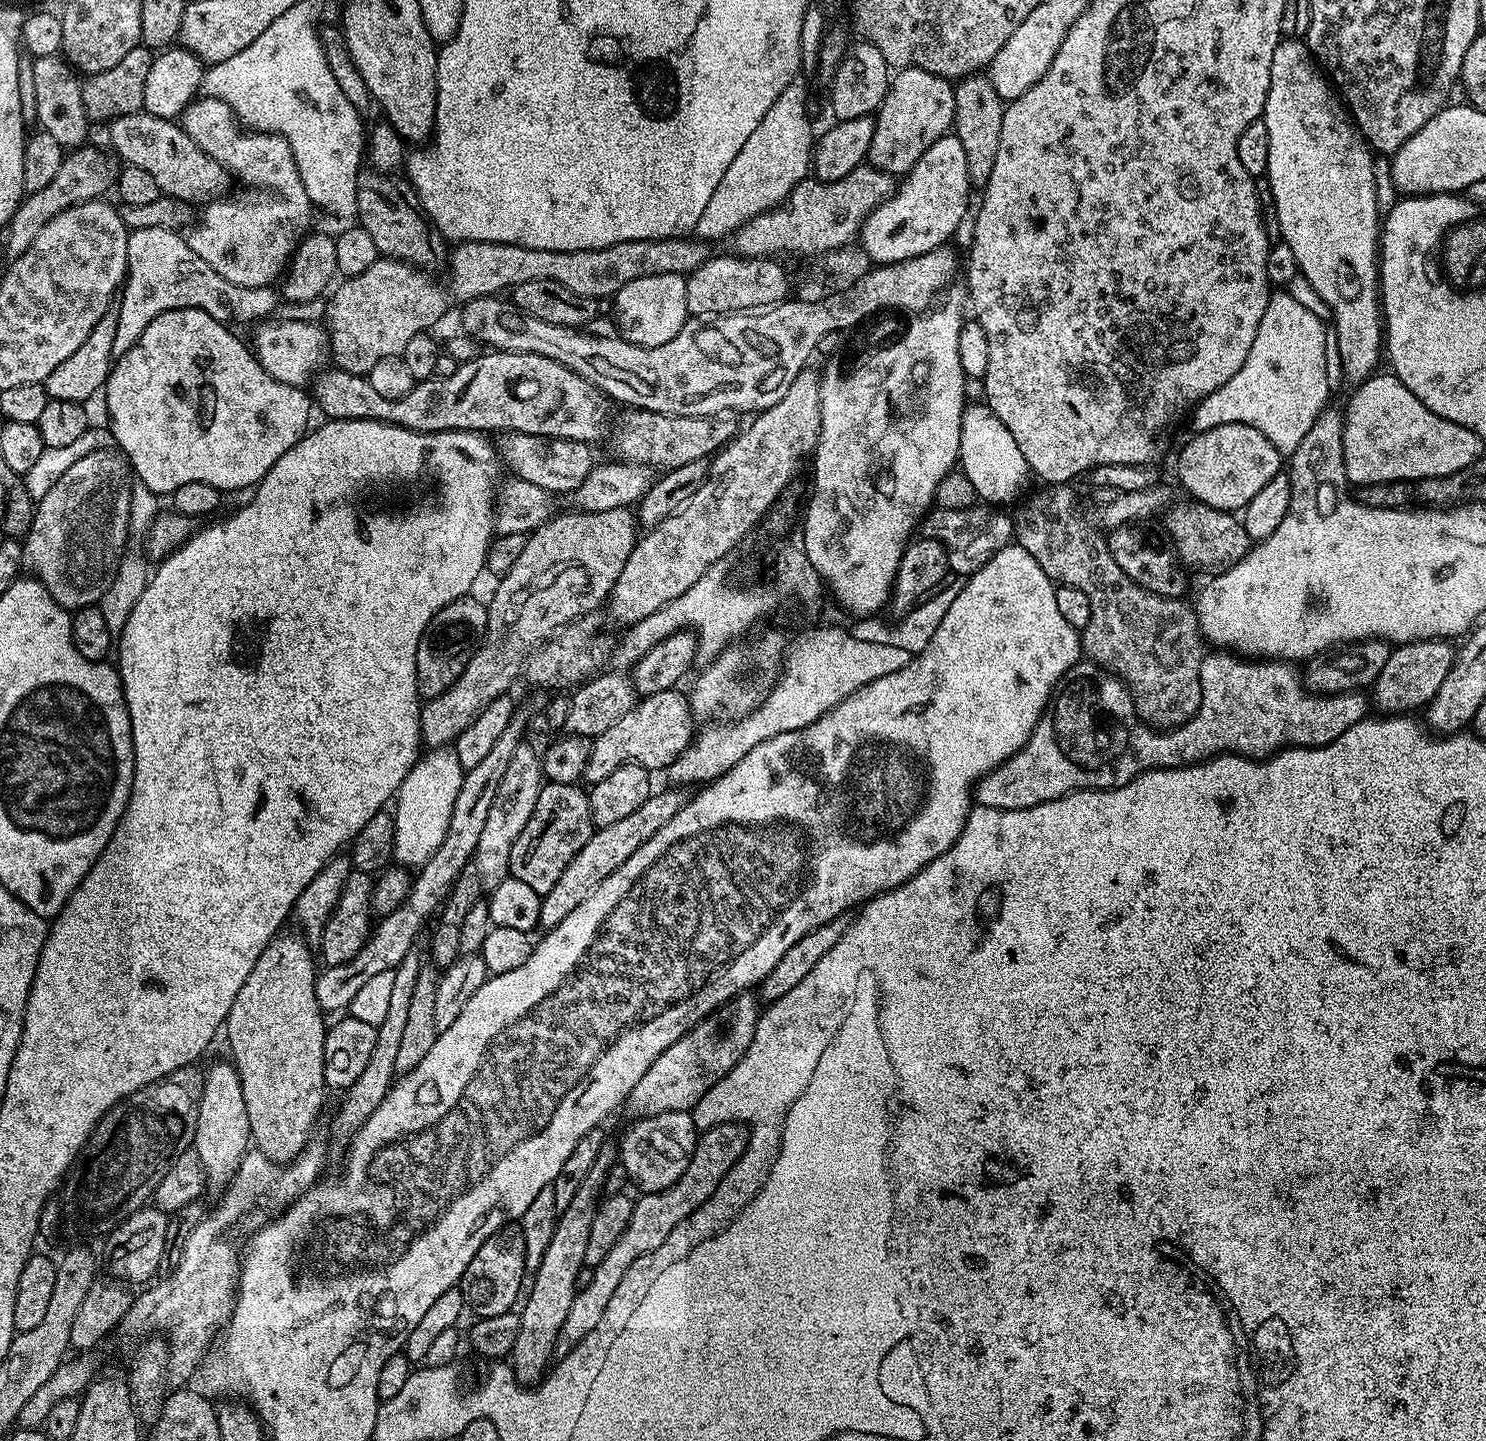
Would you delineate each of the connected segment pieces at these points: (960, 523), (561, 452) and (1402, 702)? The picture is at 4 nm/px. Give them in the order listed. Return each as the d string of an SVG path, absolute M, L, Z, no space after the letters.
M973 506L968 509L939 509L938 516L927 521L931 539L940 540L948 555L949 569L956 576L969 577L982 567L998 550L1014 540L1014 520L996 506Z
M506 432L499 437L499 453L503 463L512 470L511 475L517 480L534 482L542 490L553 494L575 492L598 464L596 452L591 443L582 440L563 440L553 436L535 436L521 432Z
M1419 640L1393 647L1382 674L1378 674L1370 689L1371 703L1375 707L1377 704L1384 714L1412 714L1415 708L1427 709L1434 694L1438 694L1438 686L1446 682L1446 674L1450 674L1452 661L1458 655L1450 645L1448 640Z

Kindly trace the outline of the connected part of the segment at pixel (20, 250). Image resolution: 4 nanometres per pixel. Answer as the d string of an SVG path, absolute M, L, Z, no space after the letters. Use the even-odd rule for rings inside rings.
M81 146L69 151L65 155L62 166L58 166L58 174L54 174L54 179L44 189L27 193L20 201L6 229L10 234L10 242L6 245L9 261L18 259L32 245L34 238L38 238L38 230L42 230L42 226L46 226L50 218L62 214L62 210L70 206L78 206L87 200L103 197L104 191L107 188L109 191L115 185L118 168L117 165L112 165L113 157L100 148L88 147Z

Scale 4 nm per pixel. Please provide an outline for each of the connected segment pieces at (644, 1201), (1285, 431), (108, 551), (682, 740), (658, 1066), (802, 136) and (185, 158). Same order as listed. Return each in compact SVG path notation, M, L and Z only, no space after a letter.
M743 1122L715 1124L712 1128L703 1129L697 1135L690 1166L686 1166L686 1170L682 1170L682 1178L678 1178L678 1182L674 1182L672 1188L661 1192L643 1193L639 1197L641 1200L637 1199L633 1203L630 1226L626 1226L622 1238L618 1238L618 1242L614 1242L614 1246L610 1246L606 1258L602 1258L602 1262L595 1264L592 1268L590 1282L585 1288L579 1289L574 1302L570 1302L566 1322L562 1322L562 1330L556 1339L555 1355L557 1357L570 1354L574 1350L574 1346L578 1346L582 1342L582 1338L586 1338L586 1334L590 1334L590 1330L594 1330L594 1326L598 1326L598 1322L602 1319L602 1314L606 1314L606 1306L610 1306L610 1298L614 1298L614 1290L618 1290L618 1282L622 1282L626 1270L630 1270L630 1266L634 1266L634 1262L638 1262L638 1258L658 1250L658 1246L662 1246L662 1242L666 1242L666 1238L670 1238L670 1230L674 1230L674 1226L678 1226L678 1222L690 1218L690 1214L694 1214L694 1210L698 1210L698 1206L702 1206L702 1202L706 1202L706 1198L710 1198L710 1194L714 1194L714 1190L718 1190L724 1175L735 1166L738 1158L742 1158L749 1141L750 1129Z
M1276 290L1266 302L1266 314L1262 314L1262 322L1258 322L1258 335L1254 337L1254 346L1250 346L1250 354L1246 354L1246 362L1242 362L1242 370L1230 378L1218 390L1205 396L1199 404L1191 409L1193 433L1214 430L1214 426L1227 424L1245 424L1254 426L1258 434L1262 434L1282 454L1291 454L1306 438L1308 431L1314 426L1318 414L1324 411L1329 403L1330 385L1326 372L1326 336L1329 329L1324 327L1325 321L1319 316L1310 314L1306 306L1301 306L1287 290Z
M101 450L78 458L54 486L35 505L32 524L23 537L24 568L66 609L75 610L95 605L104 597L105 590L120 565L120 557L126 551L124 543L130 540L128 519L130 518L130 498L132 497L133 477L130 465L119 451Z
M671 688L670 690L662 690L662 694L643 697L627 714L618 718L618 722L614 722L614 726L610 726L610 730L606 730L602 735L593 739L590 762L586 762L583 779L588 780L589 785L597 784L602 782L602 778L614 774L614 770L618 770L618 766L623 764L637 764L649 770L668 769L693 742L694 728L692 732L692 724L694 725L692 707L688 705L687 695L683 691L680 693L680 690Z
M750 992L740 993L733 1000L725 1002L721 1008L713 1010L711 1016L695 1024L682 1038L678 1038L678 1042L674 1042L674 1046L666 1046L666 1050L662 1050L662 1054L654 1058L650 1070L642 1074L638 1086L634 1086L634 1090L628 1096L626 1108L629 1108L633 1112L632 1116L636 1118L657 1116L667 1112L692 1112L696 1103L702 1098L702 1094L706 1094L710 1086L726 1078L730 1070L736 1068L738 1062L744 1059L746 1050L750 1050L752 1045L754 1030L759 1025L761 1015L761 1001Z
M798 74L778 94L778 102L766 110L766 118L758 122L754 134L746 138L746 146L738 150L738 158L728 164L726 174L718 182L718 190L714 190L714 198L706 202L706 208L702 210L702 216L698 218L698 226L694 230L695 235L705 242L713 242L719 236L724 238L731 237L732 233L737 232L743 224L749 224L758 214L769 212L771 208L776 208L787 200L789 194L809 175L812 163L812 150L814 147L814 132L812 136L812 124L808 121L808 88L804 85L805 77Z
M141 110L120 116L107 128L111 151L117 157L120 155L125 165L139 166L149 172L154 182L158 182L158 190L165 196L187 202L207 202L219 197L230 181L230 173L215 158L207 156L175 119L158 118Z

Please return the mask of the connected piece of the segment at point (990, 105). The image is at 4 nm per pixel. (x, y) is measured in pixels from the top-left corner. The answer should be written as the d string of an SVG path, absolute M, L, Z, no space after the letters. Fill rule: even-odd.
M987 74L963 77L955 85L955 90L952 132L961 142L962 150L966 151L967 173L970 174L971 182L980 188L988 183L993 172L1006 104L994 90Z

